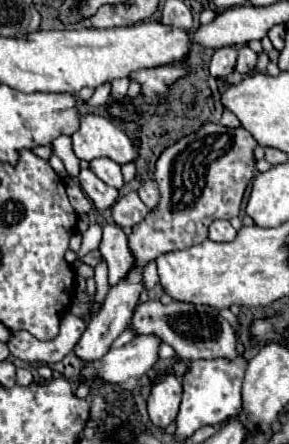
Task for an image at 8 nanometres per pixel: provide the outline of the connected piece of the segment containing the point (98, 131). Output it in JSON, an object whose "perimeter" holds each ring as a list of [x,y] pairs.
{"perimeter":[[[83,114],[81,128],[71,140],[77,158],[87,162],[105,156],[123,166],[139,158],[139,146],[133,138],[123,128],[97,114]]]}

